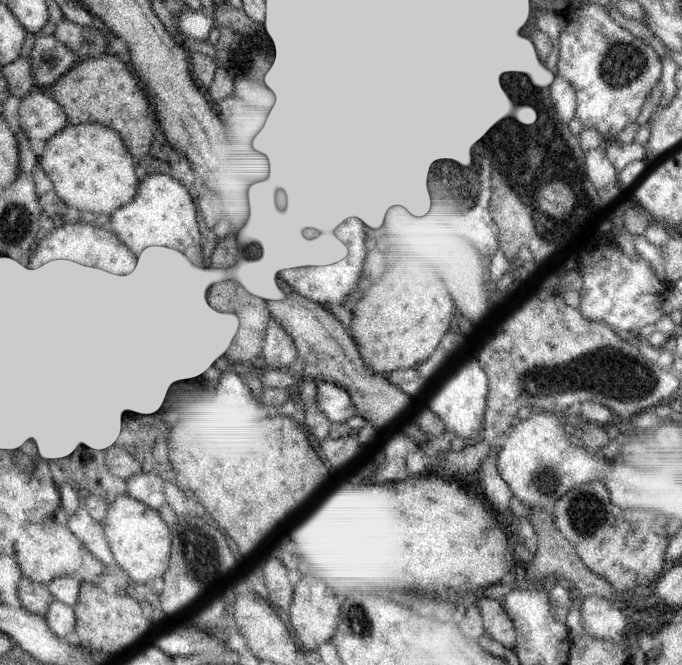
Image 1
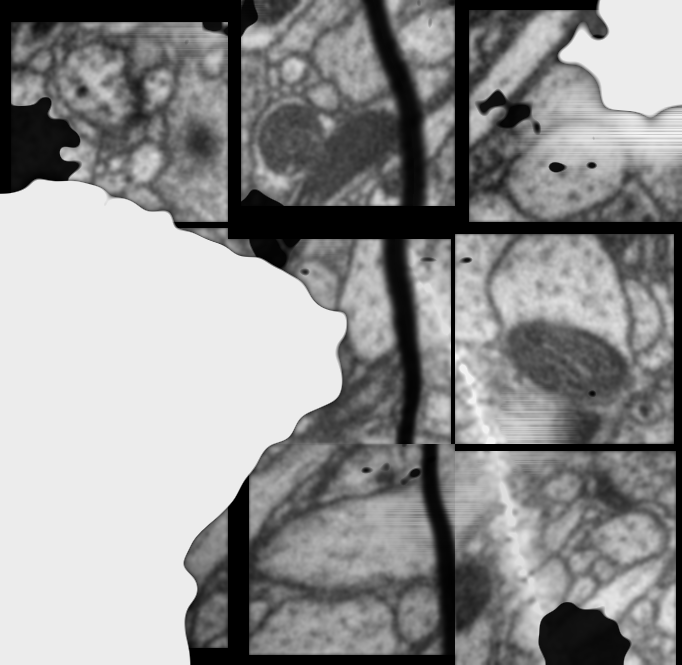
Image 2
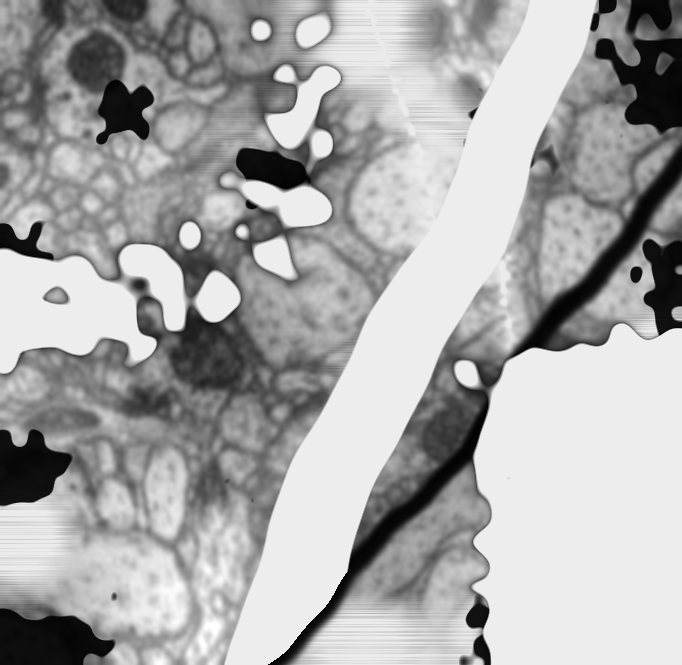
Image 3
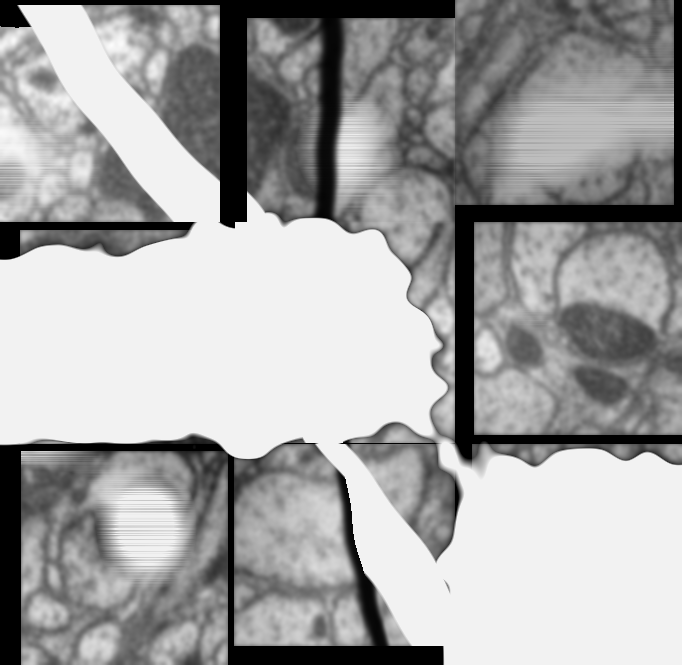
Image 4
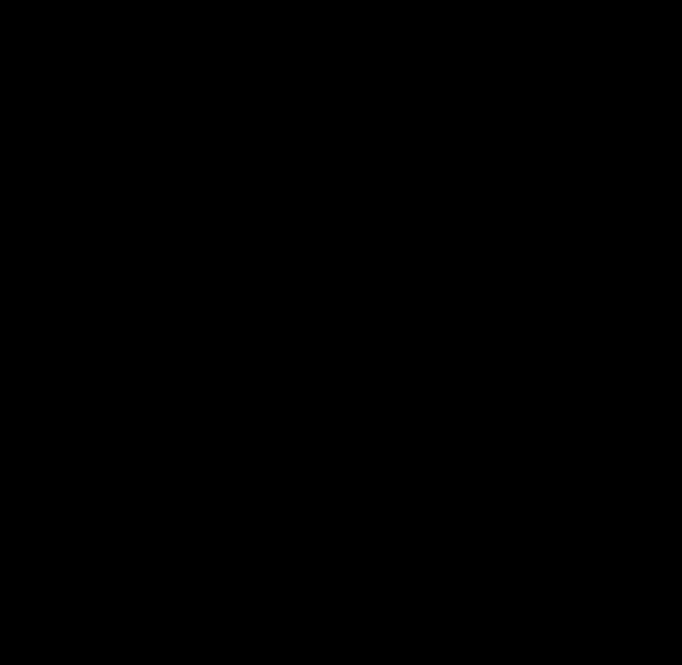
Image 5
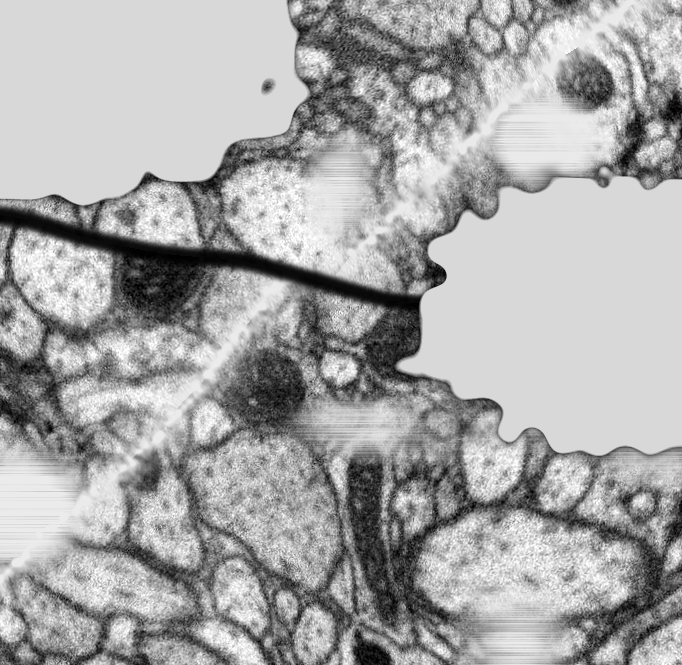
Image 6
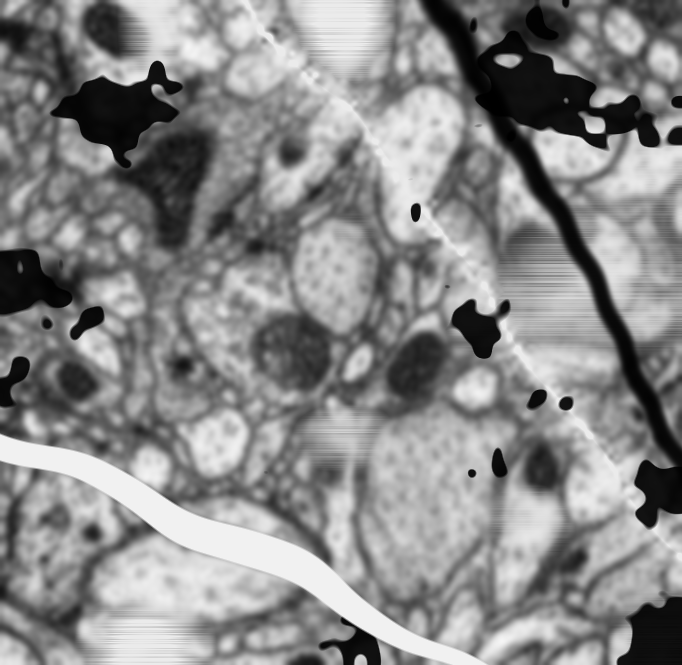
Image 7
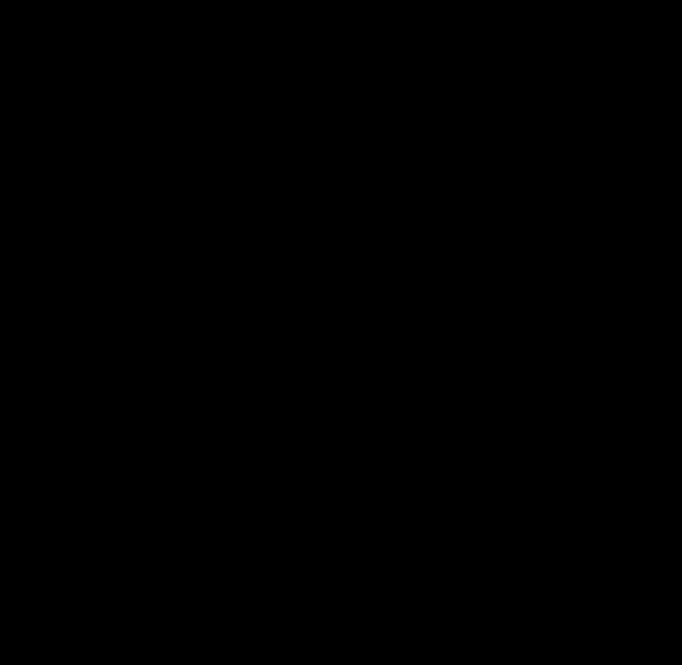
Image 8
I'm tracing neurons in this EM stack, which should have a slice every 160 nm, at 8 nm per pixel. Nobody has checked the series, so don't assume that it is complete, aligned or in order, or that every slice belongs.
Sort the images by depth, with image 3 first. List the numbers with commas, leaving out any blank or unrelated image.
3, 6, 7, 1, 4, 2

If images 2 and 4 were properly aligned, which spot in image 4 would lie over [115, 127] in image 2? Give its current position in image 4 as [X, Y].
[69, 118]

